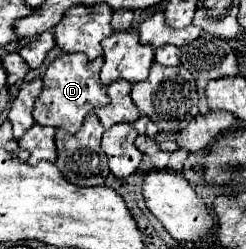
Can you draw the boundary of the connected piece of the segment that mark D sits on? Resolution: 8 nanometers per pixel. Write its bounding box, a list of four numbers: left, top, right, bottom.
[33,54,99,134]

